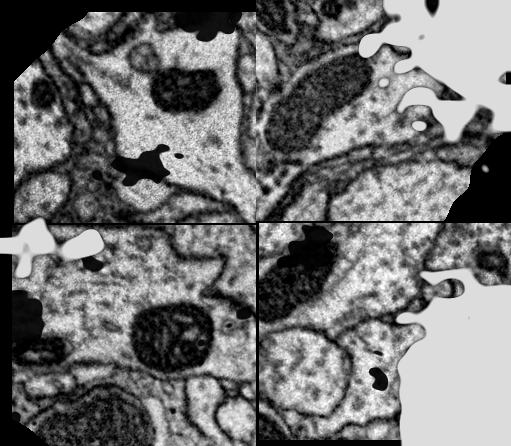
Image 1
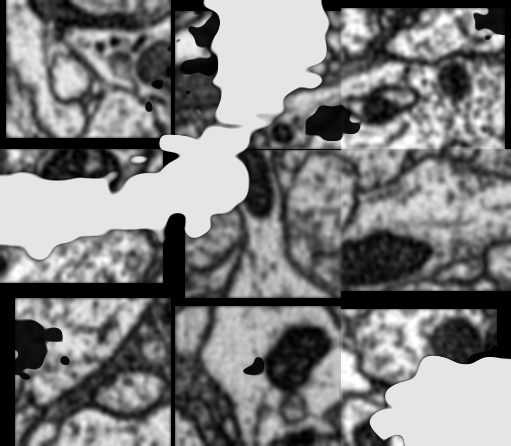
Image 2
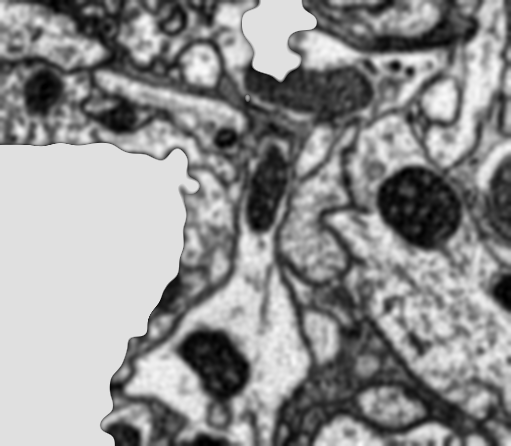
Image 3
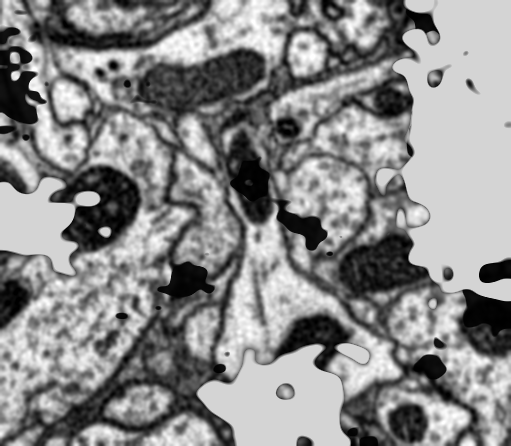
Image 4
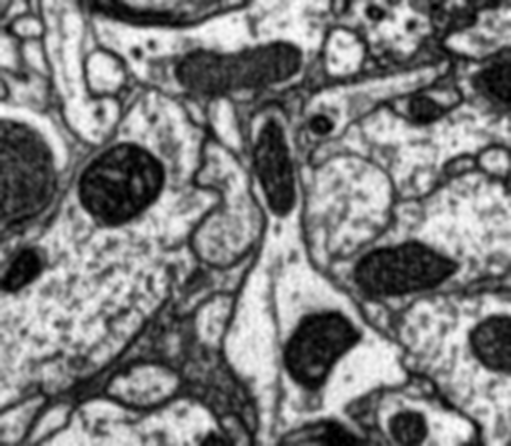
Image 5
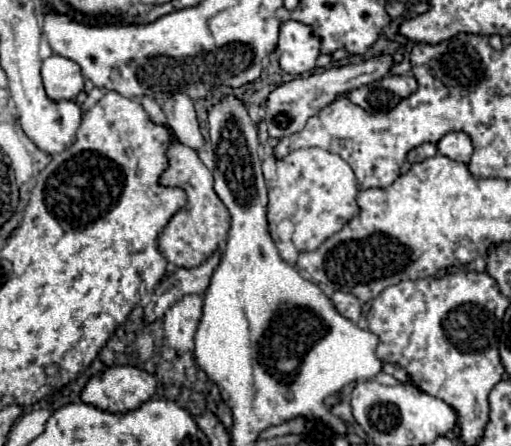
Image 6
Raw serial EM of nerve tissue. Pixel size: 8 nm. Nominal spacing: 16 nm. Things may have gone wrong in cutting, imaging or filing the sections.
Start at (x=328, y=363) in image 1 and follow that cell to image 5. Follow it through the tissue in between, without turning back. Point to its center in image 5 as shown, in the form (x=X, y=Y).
(x=352, y=197)

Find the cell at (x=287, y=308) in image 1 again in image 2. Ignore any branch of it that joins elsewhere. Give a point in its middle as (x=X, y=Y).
(x=440, y=212)

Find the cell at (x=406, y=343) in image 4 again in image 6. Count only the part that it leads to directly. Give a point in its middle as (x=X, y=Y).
(x=443, y=332)

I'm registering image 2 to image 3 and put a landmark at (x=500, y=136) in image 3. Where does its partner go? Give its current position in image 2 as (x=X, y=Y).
(x=10, y=112)

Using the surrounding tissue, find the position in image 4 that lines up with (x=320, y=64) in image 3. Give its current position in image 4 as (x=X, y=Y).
(x=188, y=59)

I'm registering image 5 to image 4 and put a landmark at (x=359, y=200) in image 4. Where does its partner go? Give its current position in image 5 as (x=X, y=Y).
(x=382, y=203)

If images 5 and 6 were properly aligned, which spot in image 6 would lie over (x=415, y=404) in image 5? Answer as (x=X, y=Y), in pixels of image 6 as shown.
(x=390, y=393)

